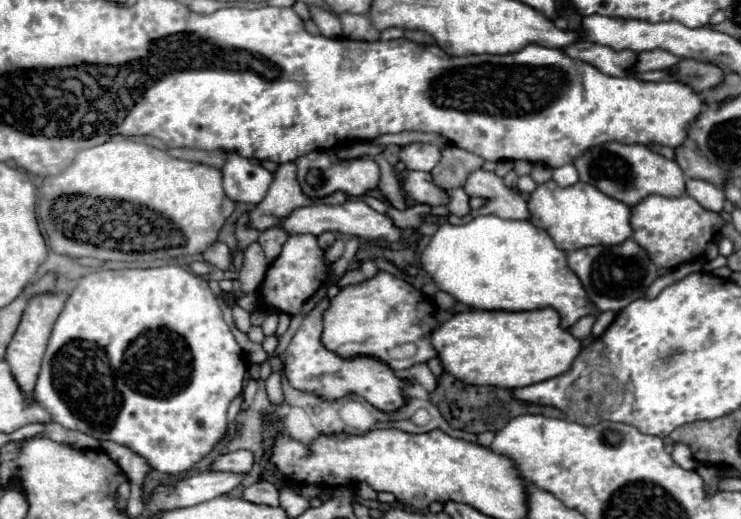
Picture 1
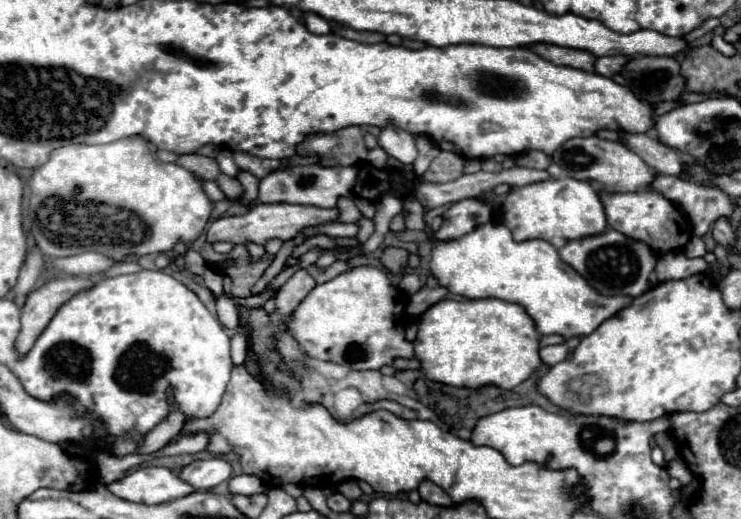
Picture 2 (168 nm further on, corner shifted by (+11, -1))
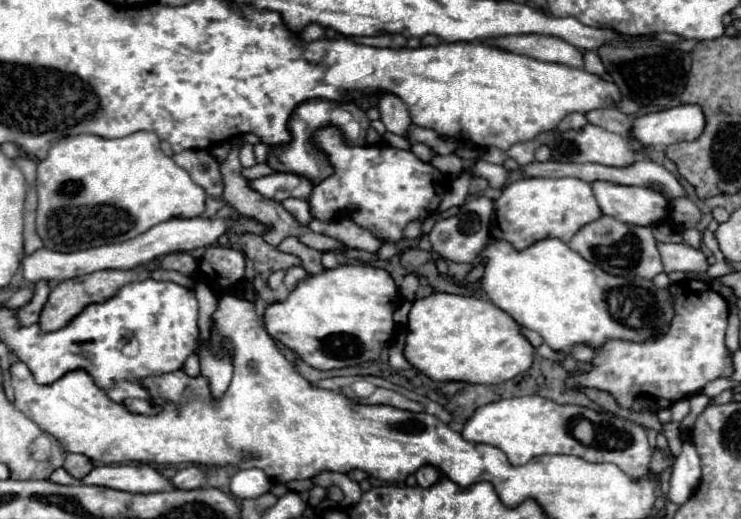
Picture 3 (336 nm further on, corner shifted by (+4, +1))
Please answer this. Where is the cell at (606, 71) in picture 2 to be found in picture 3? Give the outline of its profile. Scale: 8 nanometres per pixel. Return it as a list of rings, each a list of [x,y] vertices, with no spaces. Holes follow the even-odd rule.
[[[586,51],[584,53],[584,71],[594,73],[594,75],[602,75],[604,73],[604,65],[602,65],[600,57],[596,55],[596,51]]]

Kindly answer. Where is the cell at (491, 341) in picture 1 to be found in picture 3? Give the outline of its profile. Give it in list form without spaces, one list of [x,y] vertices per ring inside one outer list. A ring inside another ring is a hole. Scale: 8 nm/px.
[[[432,293],[416,299],[408,313],[404,357],[432,381],[464,381],[494,385],[524,373],[532,365],[534,347],[520,335],[520,325],[488,299]]]

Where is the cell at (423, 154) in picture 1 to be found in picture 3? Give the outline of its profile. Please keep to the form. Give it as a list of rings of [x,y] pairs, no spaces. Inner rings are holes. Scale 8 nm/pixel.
[[[380,93],[378,95],[378,109],[380,109],[380,119],[386,125],[386,129],[396,135],[406,137],[406,131],[412,121],[410,121],[408,109],[402,103],[402,99],[392,93]]]

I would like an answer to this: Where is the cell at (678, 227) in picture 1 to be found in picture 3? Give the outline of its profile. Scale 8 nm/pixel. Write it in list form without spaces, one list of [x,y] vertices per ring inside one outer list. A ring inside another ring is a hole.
[[[594,181],[592,191],[600,211],[604,215],[616,217],[618,221],[630,225],[654,225],[658,221],[670,221],[668,201],[654,189]]]

